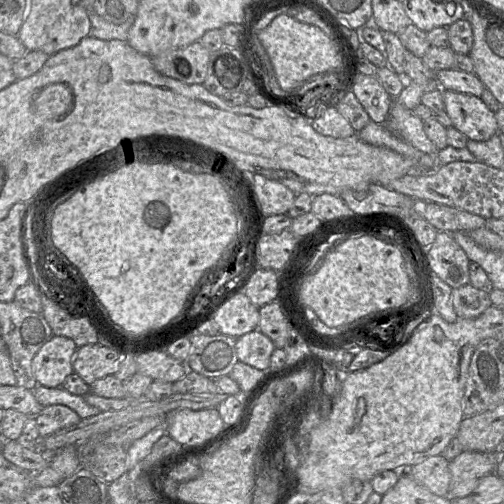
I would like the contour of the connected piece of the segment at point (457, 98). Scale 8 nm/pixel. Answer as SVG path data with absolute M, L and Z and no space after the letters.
M442 90L445 111L452 126L474 141L487 141L499 132L495 113L471 94Z

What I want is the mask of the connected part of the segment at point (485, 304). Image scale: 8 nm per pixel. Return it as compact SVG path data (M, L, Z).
M470 283L452 289L451 300L459 318L473 319L492 305L487 289L478 289Z

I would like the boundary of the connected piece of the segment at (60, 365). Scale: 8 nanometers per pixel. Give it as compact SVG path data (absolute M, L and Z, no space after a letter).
M53 335L32 359L37 384L49 388L62 387L65 379L74 372L76 352L77 346L72 339Z

